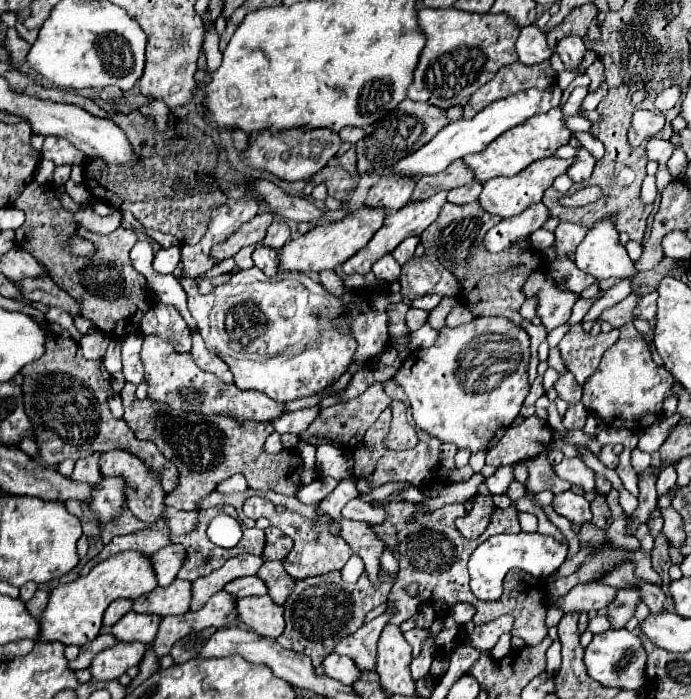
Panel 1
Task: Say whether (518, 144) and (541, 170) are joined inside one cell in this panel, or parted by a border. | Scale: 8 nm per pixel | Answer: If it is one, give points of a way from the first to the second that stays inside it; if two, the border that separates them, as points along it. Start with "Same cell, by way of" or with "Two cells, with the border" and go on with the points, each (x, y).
Two cells, with the border (483, 184), (499, 176), (513, 177), (520, 173), (522, 169), (528, 167), (528, 165), (534, 164), (534, 161), (554, 156)

